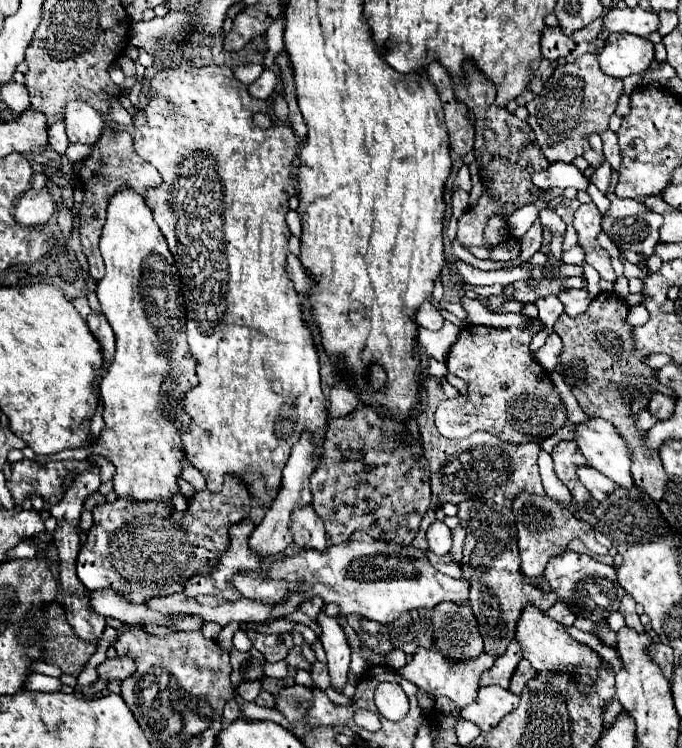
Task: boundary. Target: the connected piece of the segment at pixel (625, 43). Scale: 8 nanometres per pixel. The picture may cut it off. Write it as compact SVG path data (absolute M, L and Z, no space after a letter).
M610 35L604 49L598 53L600 69L610 77L628 77L632 73L642 73L650 67L650 61L654 59L654 43L630 35Z

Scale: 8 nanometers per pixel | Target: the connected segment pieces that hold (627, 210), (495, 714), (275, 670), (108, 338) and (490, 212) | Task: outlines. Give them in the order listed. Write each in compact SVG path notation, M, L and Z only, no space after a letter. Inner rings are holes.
M606 193L610 209L602 217L602 229L620 249L632 249L636 253L652 255L654 243L658 243L660 215L648 211L640 201L618 199L614 193Z
M480 687L474 703L464 707L462 717L476 723L482 731L490 731L500 719L518 707L518 695L502 687Z
M278 661L278 663L266 663L266 665L264 665L264 675L266 675L266 677L284 679L284 677L288 675L288 669L286 669L286 661Z
M90 313L88 319L86 319L92 335L96 337L96 341L100 343L100 349L102 349L102 355L104 355L104 367L102 367L102 373L94 379L94 385L100 381L100 377L106 373L106 369L110 367L112 363L112 357L114 357L114 333L112 333L112 327L108 325L108 321L104 319L104 315L94 315Z
M484 193L474 207L470 207L460 219L458 219L458 241L462 247L484 247L488 251L494 251L500 245L490 245L484 241L484 229L490 217L502 217L508 219L516 211L514 203L498 203L492 195Z

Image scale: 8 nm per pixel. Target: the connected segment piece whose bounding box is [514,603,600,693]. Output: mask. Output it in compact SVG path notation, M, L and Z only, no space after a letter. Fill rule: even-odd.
M528 603L522 609L522 615L516 623L514 641L520 645L522 657L528 659L536 671L546 671L546 669L550 671L554 667L558 667L558 671L570 671L574 675L574 679L578 679L578 683L582 685L584 693L590 691L590 687L594 685L596 669L600 663L598 653L592 651L588 645L582 645L576 639L572 639L560 623L546 617L546 613L540 611L538 607L534 607L534 603Z

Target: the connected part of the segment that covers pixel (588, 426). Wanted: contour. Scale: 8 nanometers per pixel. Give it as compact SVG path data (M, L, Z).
M588 417L588 421L576 423L574 435L578 449L582 451L590 467L598 469L620 487L632 487L628 449L612 423Z

